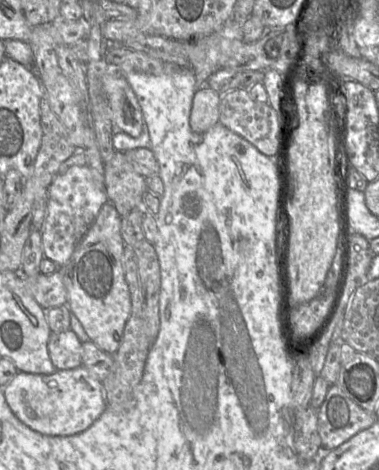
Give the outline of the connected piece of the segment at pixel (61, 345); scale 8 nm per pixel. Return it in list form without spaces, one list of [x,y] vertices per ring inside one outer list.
[[[71,329],[51,332],[48,352],[56,370],[71,370],[82,366],[82,343]]]

